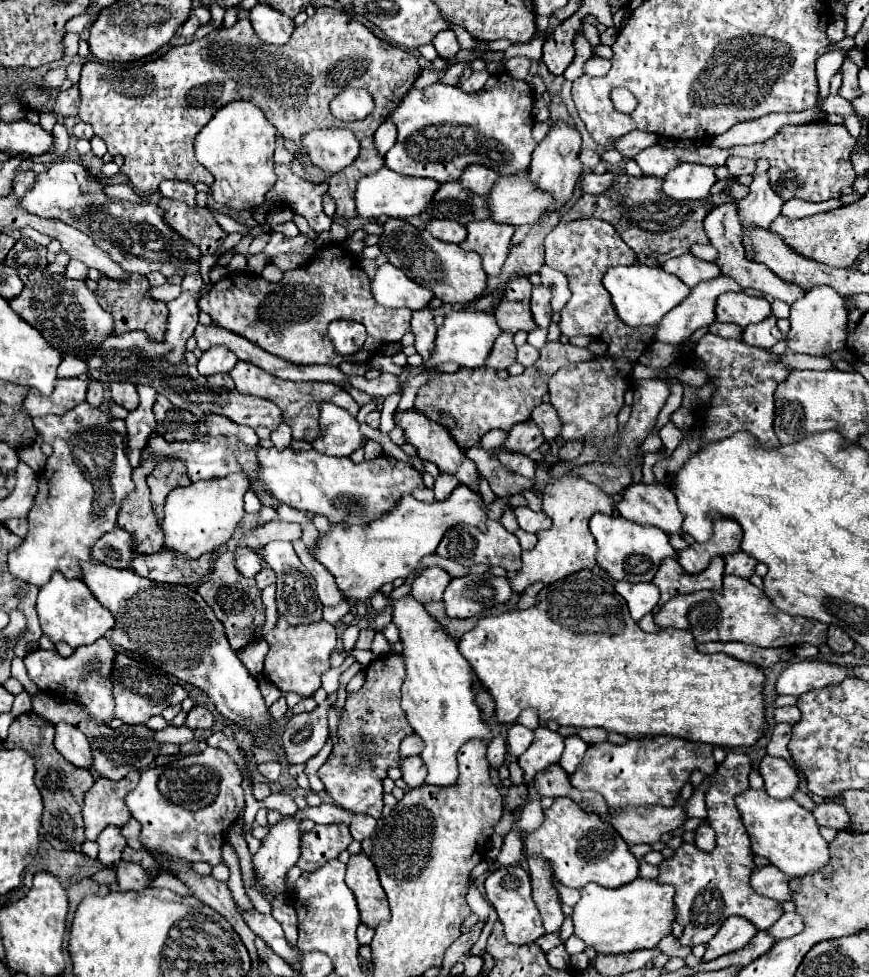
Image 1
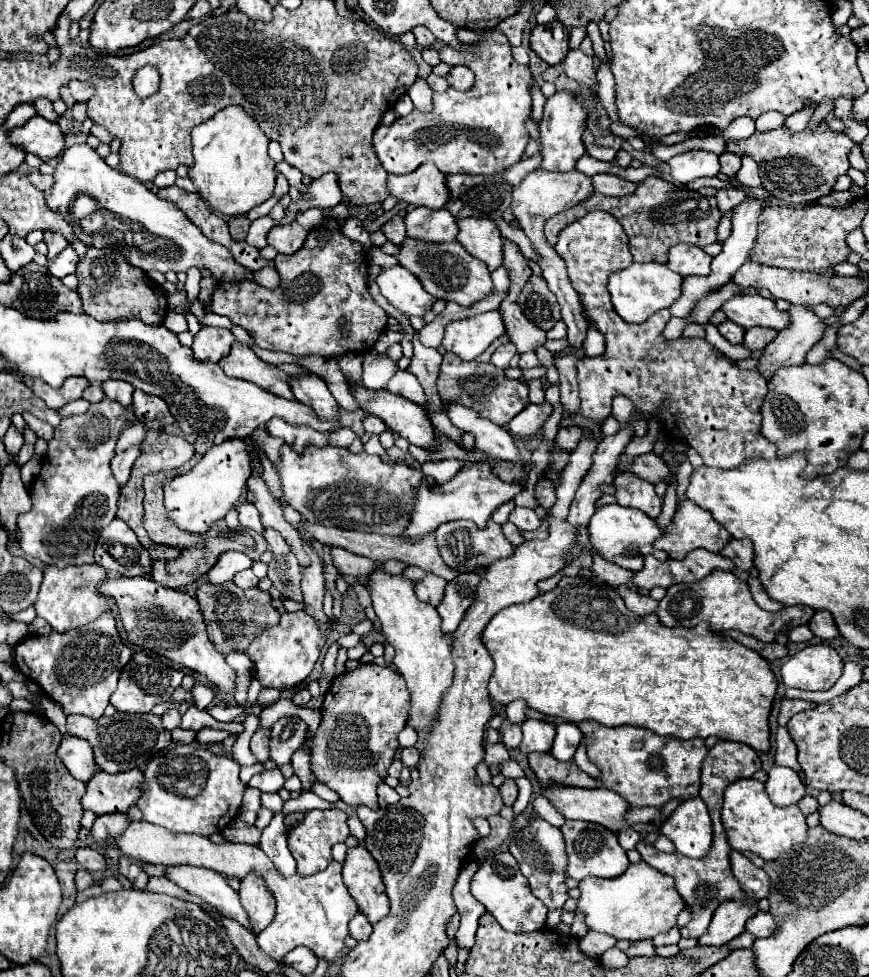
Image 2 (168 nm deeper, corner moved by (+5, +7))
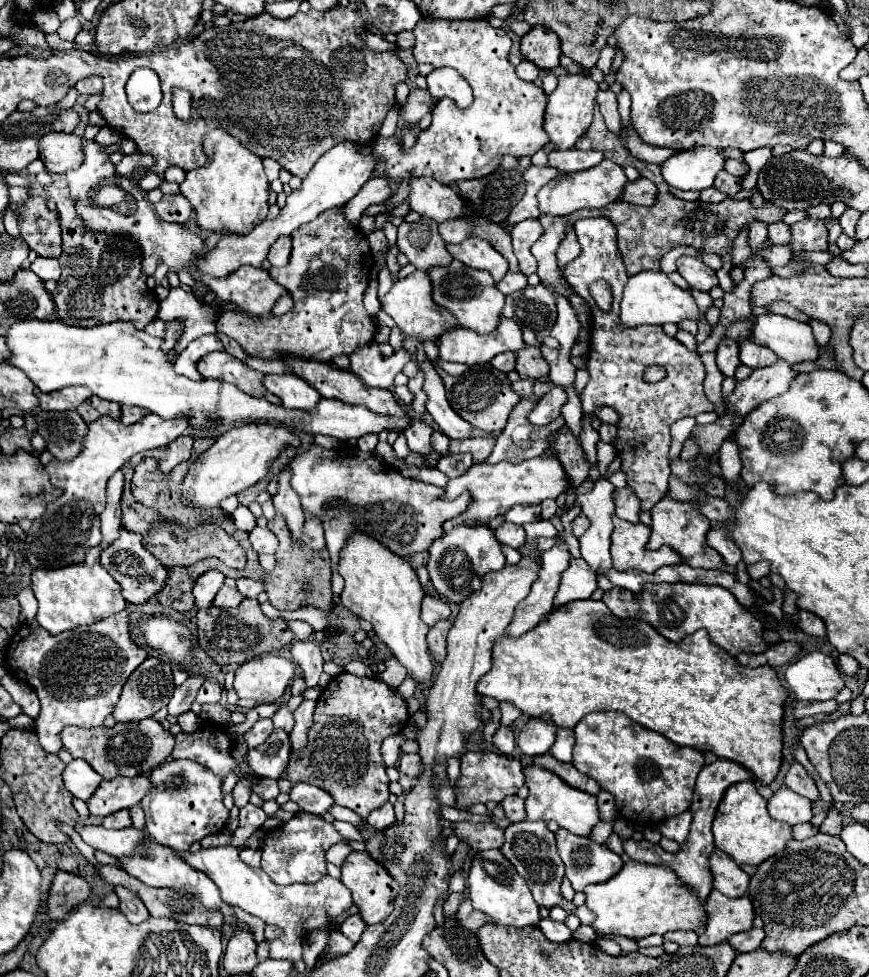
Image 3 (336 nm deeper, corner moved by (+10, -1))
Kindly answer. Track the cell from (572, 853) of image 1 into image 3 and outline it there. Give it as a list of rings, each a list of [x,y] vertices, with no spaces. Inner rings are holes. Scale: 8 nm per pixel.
[[[559,828],[555,838],[559,856],[565,864],[565,876],[575,892],[581,892],[587,884],[607,882],[623,868],[623,860],[615,852],[587,836],[577,836]]]

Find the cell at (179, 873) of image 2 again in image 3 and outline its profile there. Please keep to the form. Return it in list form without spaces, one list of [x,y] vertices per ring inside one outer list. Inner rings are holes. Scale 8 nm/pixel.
[[[155,840],[147,842],[147,846],[143,846],[143,850],[139,850],[139,854],[135,854],[135,858],[121,858],[119,862],[131,876],[139,878],[147,886],[153,886],[153,888],[173,888],[173,890],[189,892],[207,910],[221,910],[225,906],[225,902],[221,900],[219,888],[211,882],[211,878],[207,878],[205,874],[199,874],[197,870],[191,870],[191,866],[187,866],[187,862],[183,862],[181,858],[175,858],[175,854],[171,854],[171,848],[165,848],[165,846],[157,844]]]

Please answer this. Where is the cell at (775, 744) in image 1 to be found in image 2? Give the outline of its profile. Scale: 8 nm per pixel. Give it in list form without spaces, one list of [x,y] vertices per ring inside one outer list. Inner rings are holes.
[[[780,726],[778,734],[776,734],[776,764],[788,766],[788,768],[800,772],[800,764],[798,764],[796,756],[798,756],[798,750],[796,750],[794,740],[790,738],[788,730]]]

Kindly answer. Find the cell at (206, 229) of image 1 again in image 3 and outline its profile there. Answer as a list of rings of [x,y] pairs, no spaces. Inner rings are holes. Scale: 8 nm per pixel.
[[[175,194],[175,196],[163,196],[155,204],[155,212],[165,222],[179,222],[179,224],[183,224],[183,222],[187,222],[191,218],[193,206],[183,194]]]

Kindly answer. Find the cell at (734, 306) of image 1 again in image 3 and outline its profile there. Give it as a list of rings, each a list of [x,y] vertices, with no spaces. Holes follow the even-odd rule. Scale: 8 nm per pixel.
[[[779,314],[753,316],[749,340],[771,348],[779,358],[787,358],[787,362],[795,364],[819,356],[811,326]]]

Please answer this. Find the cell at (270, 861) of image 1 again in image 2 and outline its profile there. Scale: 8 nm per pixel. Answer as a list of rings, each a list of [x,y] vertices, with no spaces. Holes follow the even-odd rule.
[[[250,874],[242,880],[240,902],[248,912],[248,920],[252,922],[252,932],[260,934],[260,930],[264,930],[272,922],[276,906],[272,894],[256,874]]]

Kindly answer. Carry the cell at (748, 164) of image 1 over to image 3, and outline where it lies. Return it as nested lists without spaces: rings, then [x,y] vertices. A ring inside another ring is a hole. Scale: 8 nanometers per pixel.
[[[721,170],[719,176],[715,178],[715,184],[713,184],[713,186],[715,186],[719,192],[723,192],[723,194],[727,194],[727,196],[731,198],[733,194],[739,192],[739,188],[741,188],[741,178],[739,178],[739,176],[733,176],[733,174],[725,172],[725,170]]]

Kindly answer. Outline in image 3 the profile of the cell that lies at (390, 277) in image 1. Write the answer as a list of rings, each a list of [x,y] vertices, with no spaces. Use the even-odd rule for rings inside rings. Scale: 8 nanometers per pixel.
[[[415,270],[411,276],[397,280],[393,288],[381,296],[381,308],[395,320],[395,324],[409,336],[421,338],[421,340],[431,340],[439,338],[445,330],[455,328],[455,320],[447,310],[439,308],[433,298],[431,298],[431,282],[423,270]]]

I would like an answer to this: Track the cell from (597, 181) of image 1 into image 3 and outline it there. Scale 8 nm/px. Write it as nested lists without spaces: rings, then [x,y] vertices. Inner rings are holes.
[[[637,178],[635,182],[627,182],[623,192],[621,192],[621,196],[619,196],[621,202],[643,204],[643,206],[655,204],[655,198],[657,198],[657,188],[647,178]]]

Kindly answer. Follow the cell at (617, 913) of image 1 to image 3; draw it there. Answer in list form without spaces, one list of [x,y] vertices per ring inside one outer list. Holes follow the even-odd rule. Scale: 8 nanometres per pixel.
[[[629,860],[619,874],[615,874],[611,880],[603,882],[603,884],[589,884],[585,890],[587,902],[585,906],[595,914],[593,920],[593,930],[599,936],[625,936],[631,940],[639,940],[639,938],[647,938],[651,934],[665,934],[669,930],[695,930],[699,924],[705,922],[705,910],[699,904],[699,900],[695,898],[695,894],[691,890],[685,890],[685,886],[675,878],[675,872],[667,866],[647,866],[635,860]]]

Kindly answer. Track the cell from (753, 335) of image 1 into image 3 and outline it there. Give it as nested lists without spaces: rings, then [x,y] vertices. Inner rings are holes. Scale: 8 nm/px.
[[[741,342],[741,352],[739,358],[745,366],[749,368],[759,368],[759,366],[769,366],[771,362],[777,360],[777,354],[765,346],[757,346],[753,342]]]

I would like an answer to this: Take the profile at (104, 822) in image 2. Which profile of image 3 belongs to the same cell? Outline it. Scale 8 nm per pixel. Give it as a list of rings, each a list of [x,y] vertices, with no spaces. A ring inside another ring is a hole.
[[[121,810],[121,812],[115,812],[115,814],[111,814],[111,816],[105,816],[105,818],[103,818],[103,826],[105,826],[105,828],[115,828],[115,830],[131,826],[129,812],[127,812],[127,810]]]

